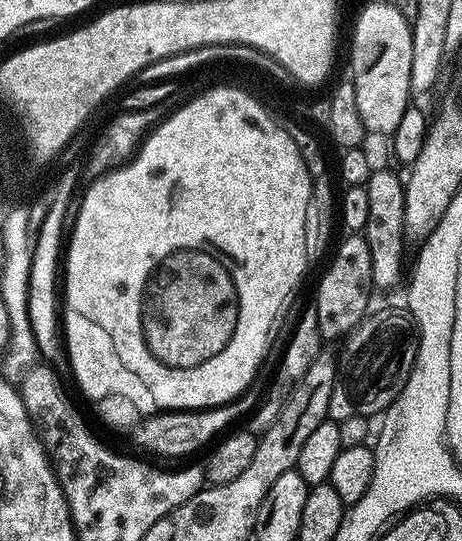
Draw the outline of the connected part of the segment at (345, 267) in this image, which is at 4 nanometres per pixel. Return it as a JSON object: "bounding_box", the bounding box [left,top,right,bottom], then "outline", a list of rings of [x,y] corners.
{"bounding_box":[317,235,375,342],"outline":[[[349,235],[337,249],[333,262],[325,269],[317,285],[317,329],[326,342],[348,335],[365,320],[370,312],[369,292],[375,289],[371,275],[371,251],[364,236]]]}

